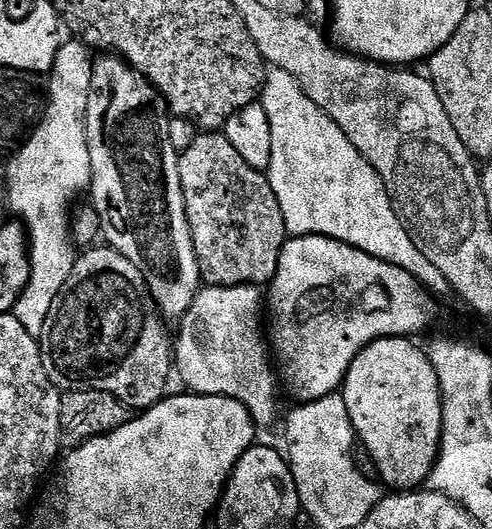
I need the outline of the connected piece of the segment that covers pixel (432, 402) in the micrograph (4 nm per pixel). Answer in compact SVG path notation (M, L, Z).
M379 338L370 342L353 360L341 387L356 439L361 446L363 442L372 464L379 469L382 485L392 486L390 489L395 492L411 492L426 483L443 442L443 393L439 391L430 353L413 343L411 338Z

